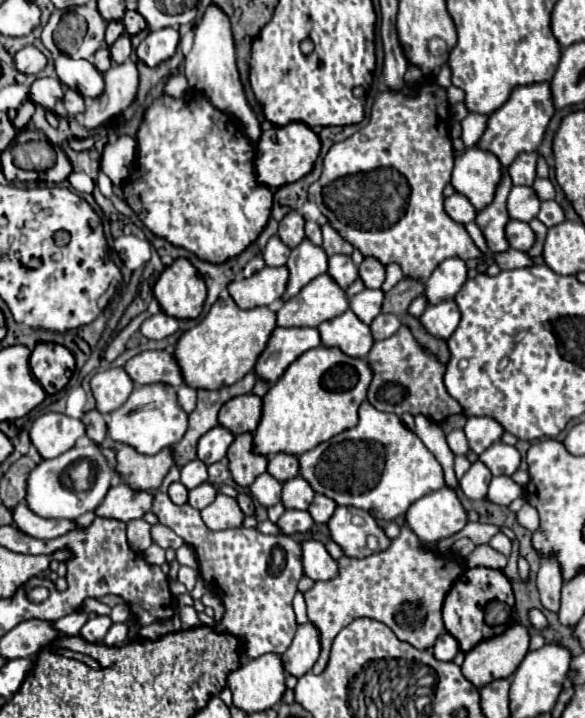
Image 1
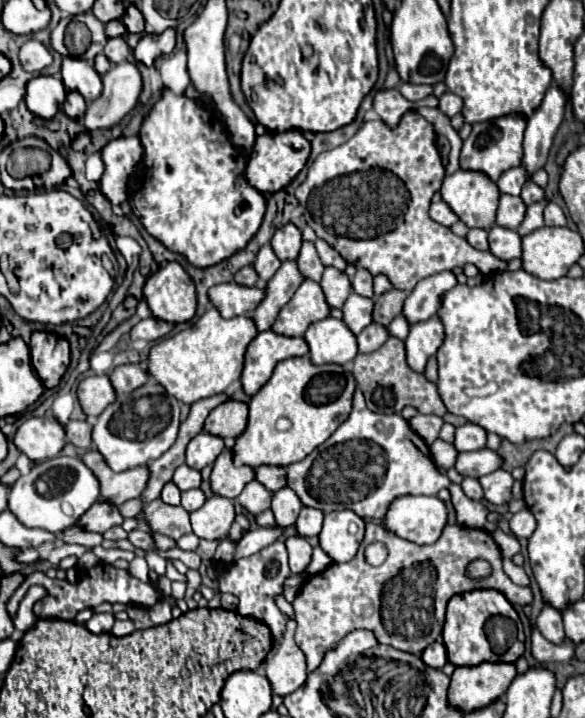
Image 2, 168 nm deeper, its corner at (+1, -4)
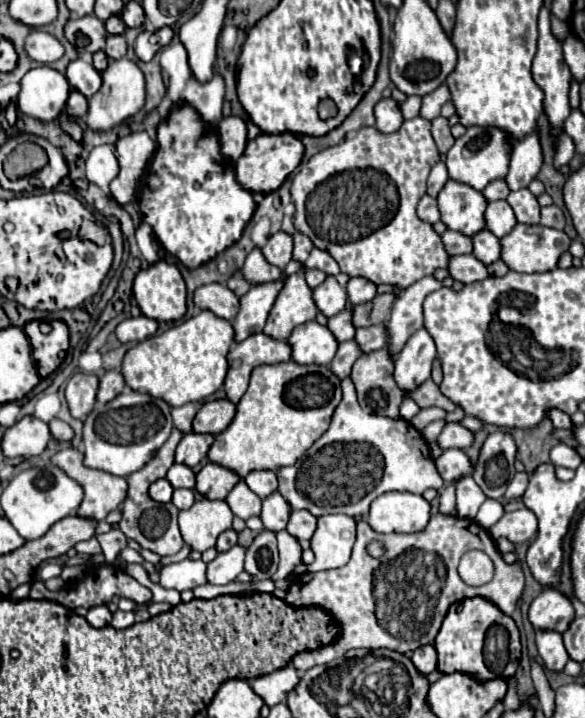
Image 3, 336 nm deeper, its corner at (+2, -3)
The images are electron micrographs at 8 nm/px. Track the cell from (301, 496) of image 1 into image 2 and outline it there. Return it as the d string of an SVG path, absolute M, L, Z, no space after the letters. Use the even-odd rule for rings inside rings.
M284 486L282 490L272 494L272 512L274 512L276 526L280 526L280 528L294 526L294 520L298 518L300 510L302 510L302 504L288 486Z

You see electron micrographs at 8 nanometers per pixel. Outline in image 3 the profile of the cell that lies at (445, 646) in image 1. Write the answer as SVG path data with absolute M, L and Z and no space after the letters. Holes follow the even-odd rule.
M433 645L419 647L419 649L413 653L411 661L415 663L415 667L417 667L421 673L429 675L431 671L435 671L435 669L437 669L437 651L435 651L435 647L433 647Z

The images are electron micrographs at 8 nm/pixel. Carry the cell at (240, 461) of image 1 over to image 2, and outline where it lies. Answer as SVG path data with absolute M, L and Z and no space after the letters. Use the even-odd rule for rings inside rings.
M230 448L222 450L216 458L210 474L210 488L214 494L224 498L238 498L244 486L254 478L254 470L250 466L236 466L232 462Z

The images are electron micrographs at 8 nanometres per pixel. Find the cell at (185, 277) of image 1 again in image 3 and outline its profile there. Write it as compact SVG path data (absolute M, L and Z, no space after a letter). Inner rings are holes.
M163 259L137 273L133 295L141 313L155 321L179 321L187 311L185 281L179 269Z

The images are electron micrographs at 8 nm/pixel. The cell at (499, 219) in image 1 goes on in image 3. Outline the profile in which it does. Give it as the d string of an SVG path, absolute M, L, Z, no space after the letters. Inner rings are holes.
M445 231L443 235L443 243L449 255L463 255L463 253L473 253L473 241L469 235L463 235L459 231Z

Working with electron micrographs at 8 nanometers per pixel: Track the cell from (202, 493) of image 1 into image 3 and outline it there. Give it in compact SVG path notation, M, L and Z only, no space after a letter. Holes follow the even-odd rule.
M175 489L173 493L173 505L177 509L189 509L195 503L193 489Z

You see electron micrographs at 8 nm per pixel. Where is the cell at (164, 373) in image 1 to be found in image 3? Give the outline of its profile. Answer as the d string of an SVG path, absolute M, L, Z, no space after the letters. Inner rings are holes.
M107 371L103 377L101 377L101 383L99 383L99 393L97 393L97 401L111 401L115 399L125 387L125 379L121 375L121 371Z

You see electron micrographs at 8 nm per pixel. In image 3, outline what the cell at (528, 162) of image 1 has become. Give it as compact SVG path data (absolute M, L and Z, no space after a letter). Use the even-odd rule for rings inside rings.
M497 179L493 183L489 183L485 189L483 189L483 195L489 199L489 201L497 201L497 199L507 199L509 195L509 185L505 183L505 179Z

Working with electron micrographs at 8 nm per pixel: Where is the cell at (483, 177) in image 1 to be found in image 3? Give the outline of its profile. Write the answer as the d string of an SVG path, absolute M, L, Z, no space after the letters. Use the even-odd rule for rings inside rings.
M449 179L441 189L437 203L441 211L441 221L449 229L461 231L469 237L485 229L487 199L481 191Z

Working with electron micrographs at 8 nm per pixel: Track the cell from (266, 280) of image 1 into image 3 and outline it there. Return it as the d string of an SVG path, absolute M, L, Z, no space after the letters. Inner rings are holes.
M209 283L199 287L193 295L193 301L197 307L209 309L217 317L227 321L233 321L239 307L239 297L233 291L229 291L227 285L221 285L221 283Z

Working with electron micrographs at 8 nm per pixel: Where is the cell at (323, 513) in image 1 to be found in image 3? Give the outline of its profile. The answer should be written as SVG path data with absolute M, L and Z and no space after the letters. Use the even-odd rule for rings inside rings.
M305 509L303 511L291 511L287 531L293 537L297 537L299 541L311 539L315 529L317 529L317 517L315 515L309 515L309 511L305 511Z

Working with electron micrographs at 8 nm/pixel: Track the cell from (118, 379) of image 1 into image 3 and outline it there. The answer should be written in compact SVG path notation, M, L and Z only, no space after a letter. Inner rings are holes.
M75 373L65 389L65 397L75 419L83 419L97 403L99 377L91 373Z

